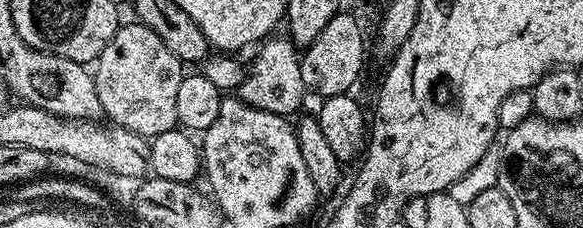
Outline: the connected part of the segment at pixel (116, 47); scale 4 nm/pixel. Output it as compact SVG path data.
M131 21L118 26L93 67L102 114L112 124L146 139L176 128L176 95L185 76L183 69L183 62L146 25Z

